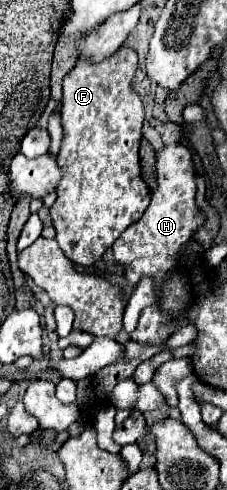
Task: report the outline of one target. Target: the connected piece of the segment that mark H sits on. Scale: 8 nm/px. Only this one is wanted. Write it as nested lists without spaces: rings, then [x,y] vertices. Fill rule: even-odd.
[[[181,144],[165,146],[157,154],[157,188],[151,190],[151,204],[139,222],[129,226],[113,244],[113,256],[125,266],[125,276],[131,286],[141,276],[153,276],[157,280],[157,296],[163,274],[173,268],[173,258],[179,248],[193,236],[203,224],[203,216],[195,204],[195,166],[191,162],[191,150]]]

